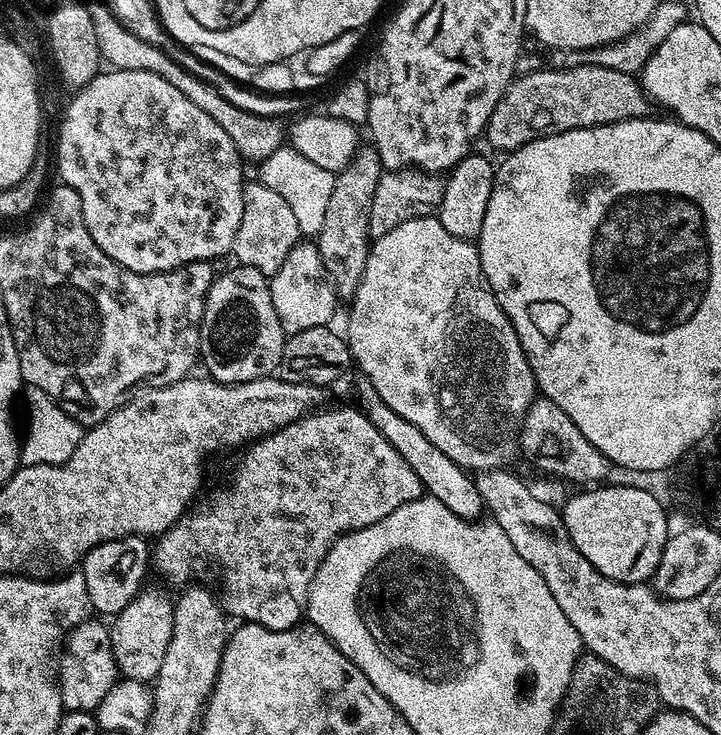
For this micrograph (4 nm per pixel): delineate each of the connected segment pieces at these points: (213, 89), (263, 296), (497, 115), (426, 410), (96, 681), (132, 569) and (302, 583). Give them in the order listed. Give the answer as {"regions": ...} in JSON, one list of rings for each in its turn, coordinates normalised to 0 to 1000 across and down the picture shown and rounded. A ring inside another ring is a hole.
{"regions":[[[[148,8],[129,10],[126,18],[139,75],[148,86],[150,82],[155,86],[151,88],[157,94],[168,98],[208,95],[214,101],[230,106],[230,112],[236,112],[236,117],[252,122],[252,128],[258,128],[258,133],[264,133],[264,139],[269,139],[269,144],[286,150],[286,155],[291,155],[291,161],[297,161],[297,166],[302,166],[302,171],[308,171],[308,177],[313,177],[313,182],[319,182],[319,193],[325,193],[325,199],[333,205],[334,214],[340,219],[366,219],[391,200],[391,190],[388,190],[390,165],[387,162],[347,155],[341,150],[330,150],[330,144],[313,139],[313,133],[307,128],[301,116],[290,114],[287,109],[264,101],[257,93],[247,90],[243,79],[237,75],[232,76],[232,69],[227,65],[215,65],[208,57],[202,57],[196,49],[182,44],[179,38],[173,38]]],[[[322,362],[318,370],[298,377],[283,412],[283,431],[277,439],[277,482],[283,501],[293,516],[304,522],[334,522],[348,517],[376,513],[387,502],[397,454],[391,438],[386,438],[386,422],[380,422],[380,405],[374,400],[373,377],[358,367]]],[[[803,87],[795,93],[755,90],[746,98],[716,103],[698,133],[677,156],[674,186],[693,210],[714,207],[725,196],[768,182],[900,156],[902,133],[881,102],[834,87]]],[[[603,293],[569,297],[546,307],[546,313],[515,328],[508,351],[508,367],[502,373],[502,384],[492,403],[485,410],[485,418],[488,426],[483,430],[480,461],[483,475],[488,478],[492,499],[499,499],[505,505],[501,506],[503,516],[516,521],[519,531],[524,531],[524,536],[528,537],[530,547],[535,547],[535,552],[541,552],[546,563],[558,563],[563,574],[574,574],[574,580],[580,580],[580,585],[585,585],[585,590],[591,590],[591,596],[596,596],[596,601],[602,601],[602,607],[607,607],[607,612],[613,612],[619,623],[635,629],[635,634],[641,634],[650,644],[678,642],[687,637],[703,638],[710,634],[716,620],[718,622],[721,577],[738,546],[745,543],[746,529],[741,509],[735,503],[735,493],[724,476],[724,465],[718,465],[718,454],[707,433],[693,420],[685,400],[671,384],[666,339],[656,328],[624,318],[624,313],[619,313],[619,307],[613,307],[613,302]]],[[[123,841],[93,861],[87,882],[89,894],[80,898],[80,929],[89,962],[96,969],[128,969],[164,927],[151,850],[143,842]]],[[[198,729],[158,732],[126,746],[115,759],[114,777],[129,834],[144,841],[160,841],[182,816],[194,810],[201,799],[200,782],[205,773],[208,778],[208,740]]],[[[449,552],[442,558],[434,558],[426,566],[413,569],[397,580],[381,584],[373,593],[363,593],[359,599],[354,600],[337,616],[337,619],[340,618],[338,627],[329,634],[327,644],[323,645],[322,654],[316,659],[316,665],[312,669],[302,671],[290,686],[280,687],[273,697],[266,694],[251,702],[240,718],[230,720],[221,733],[215,736],[215,777],[218,773],[236,793],[255,797],[262,792],[270,790],[266,788],[270,784],[280,782],[288,771],[301,773],[305,777],[302,815],[318,839],[326,841],[329,838],[329,845],[361,849],[363,853],[373,854],[374,857],[397,857],[398,854],[412,853],[417,848],[427,824],[427,804],[433,796],[433,789],[438,784],[441,770],[452,759],[452,754],[458,747],[460,747],[460,741],[477,725],[495,724],[498,718],[506,718],[519,710],[533,707],[541,699],[546,699],[546,694],[552,694],[552,688],[583,679],[588,669],[588,659],[580,650],[580,645],[574,645],[574,639],[569,639],[569,633],[563,630],[563,623],[558,623],[558,618],[552,618],[552,612],[546,612],[546,607],[541,607],[541,601],[535,601],[535,596],[530,596],[530,590],[524,590],[519,574],[513,574],[513,569],[505,565],[498,554],[455,554]]]]}

